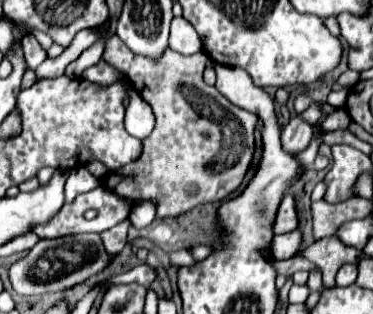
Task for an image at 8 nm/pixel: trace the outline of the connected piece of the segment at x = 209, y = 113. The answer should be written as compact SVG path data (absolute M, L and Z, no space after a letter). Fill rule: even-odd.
M114 34L106 38L104 60L128 78L156 114L156 128L144 140L142 156L102 180L110 190L134 204L142 200L156 202L158 216L164 218L178 216L204 202L222 200L246 180L256 150L254 130L258 118L232 106L214 86L202 84L204 52L182 56L166 50L162 58L148 60L130 52ZM224 124L228 130L222 130Z

